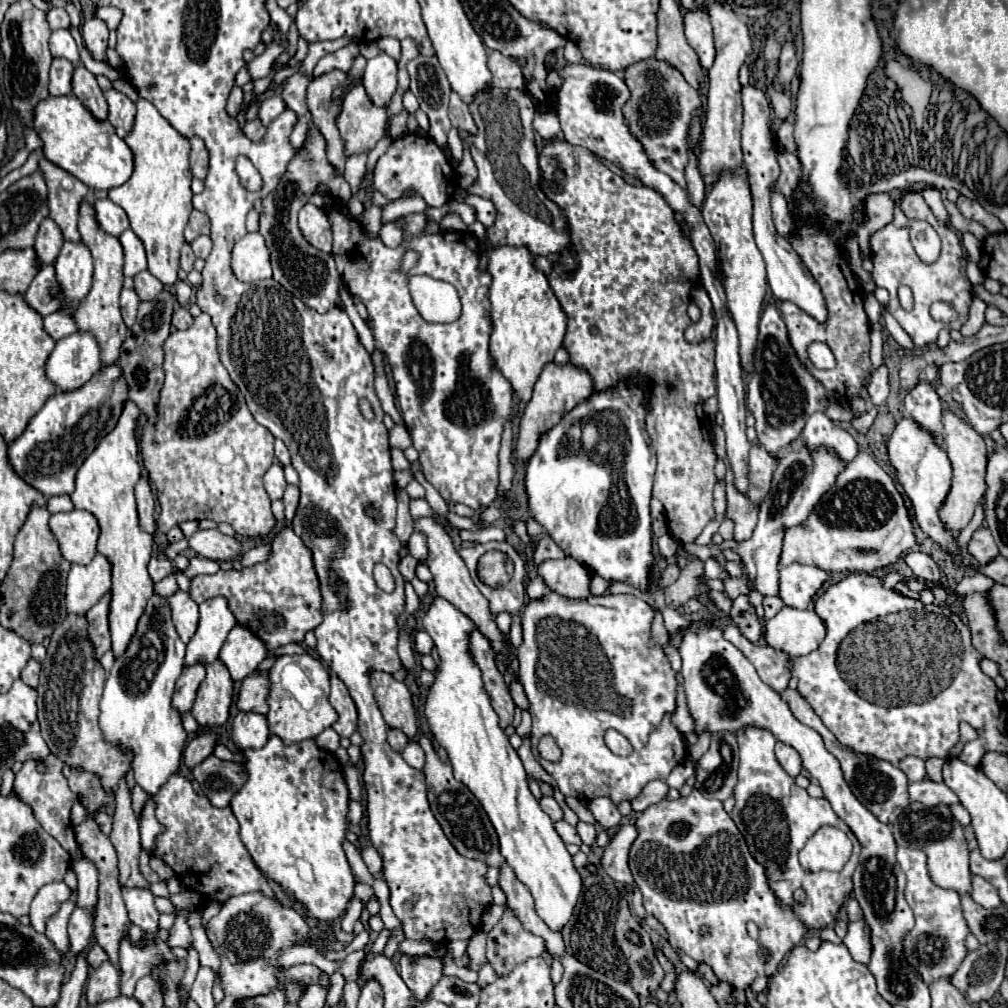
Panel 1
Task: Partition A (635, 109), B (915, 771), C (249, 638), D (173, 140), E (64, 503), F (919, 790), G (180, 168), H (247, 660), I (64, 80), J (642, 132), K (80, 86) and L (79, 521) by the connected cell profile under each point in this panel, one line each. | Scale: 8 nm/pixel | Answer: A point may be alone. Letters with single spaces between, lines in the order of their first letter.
A J
B
C H
D G
E
F
I
K
L

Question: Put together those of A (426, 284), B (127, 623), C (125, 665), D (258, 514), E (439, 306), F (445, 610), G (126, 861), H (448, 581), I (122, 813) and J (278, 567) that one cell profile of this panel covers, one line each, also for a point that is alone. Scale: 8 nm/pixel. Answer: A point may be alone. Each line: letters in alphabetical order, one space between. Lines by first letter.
A E
B
C
D
F
G I
H
J

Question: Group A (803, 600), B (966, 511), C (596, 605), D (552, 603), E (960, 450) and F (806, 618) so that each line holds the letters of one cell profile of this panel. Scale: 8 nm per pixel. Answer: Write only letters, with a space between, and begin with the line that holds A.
A
B E
C D
F

